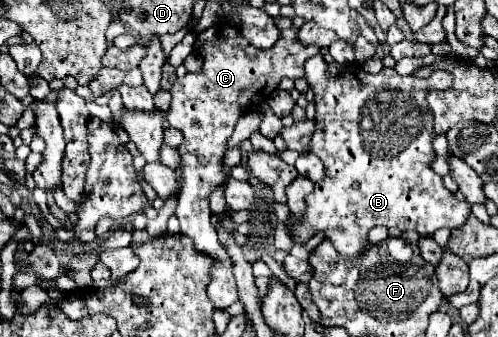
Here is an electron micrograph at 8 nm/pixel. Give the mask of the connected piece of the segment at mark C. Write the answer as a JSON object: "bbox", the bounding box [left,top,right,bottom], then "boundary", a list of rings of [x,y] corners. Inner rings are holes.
{"bbox":[168,18,320,308],"boundary":[[[274,18],[280,36],[276,44],[268,50],[254,48],[242,34],[226,22],[216,22],[208,30],[196,34],[196,50],[202,56],[202,69],[198,73],[187,73],[172,86],[172,104],[168,110],[170,126],[184,134],[184,144],[180,146],[182,156],[182,192],[178,196],[176,216],[180,220],[180,232],[190,236],[194,248],[212,260],[218,260],[210,270],[208,298],[214,308],[228,308],[238,300],[238,288],[232,272],[232,258],[226,246],[218,240],[216,228],[210,224],[208,198],[212,190],[226,182],[222,170],[222,158],[226,154],[226,142],[234,132],[238,118],[256,104],[268,100],[268,96],[278,88],[282,78],[304,78],[306,58],[320,52],[316,44],[302,44],[298,40],[298,28],[290,18]],[[212,128],[212,134],[206,134]]]}

